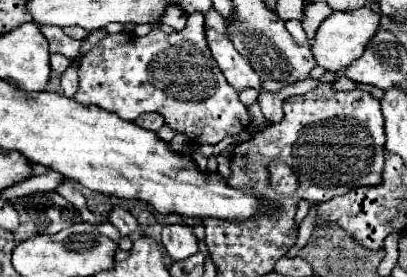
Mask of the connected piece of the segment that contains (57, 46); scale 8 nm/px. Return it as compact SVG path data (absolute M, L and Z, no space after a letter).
M40 26L42 34L48 38L50 44L50 52L60 52L66 58L76 58L78 56L78 48L80 48L80 40L72 40L68 38L60 26Z

